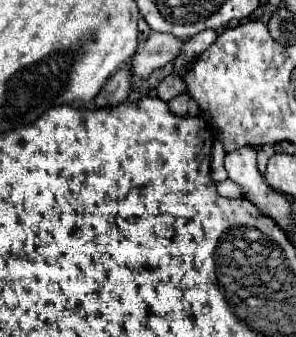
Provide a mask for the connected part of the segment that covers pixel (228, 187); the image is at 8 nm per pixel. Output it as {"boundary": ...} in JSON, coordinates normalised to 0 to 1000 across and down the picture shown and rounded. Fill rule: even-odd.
{"boundary":[[[726,543],[733,570],[743,582],[764,588],[814,588],[818,585],[818,564],[814,555],[801,546],[801,570],[791,570],[791,549],[784,546],[750,546],[750,543]]]}

